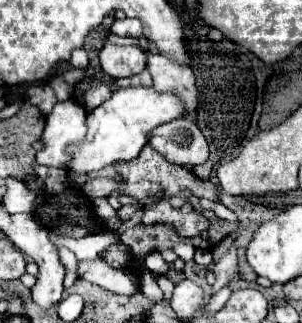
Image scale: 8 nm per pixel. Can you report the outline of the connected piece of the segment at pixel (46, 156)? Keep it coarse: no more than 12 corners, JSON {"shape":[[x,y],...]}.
{"shape":[[77,101],[57,103],[37,163],[65,169],[67,145],[87,133]]}

